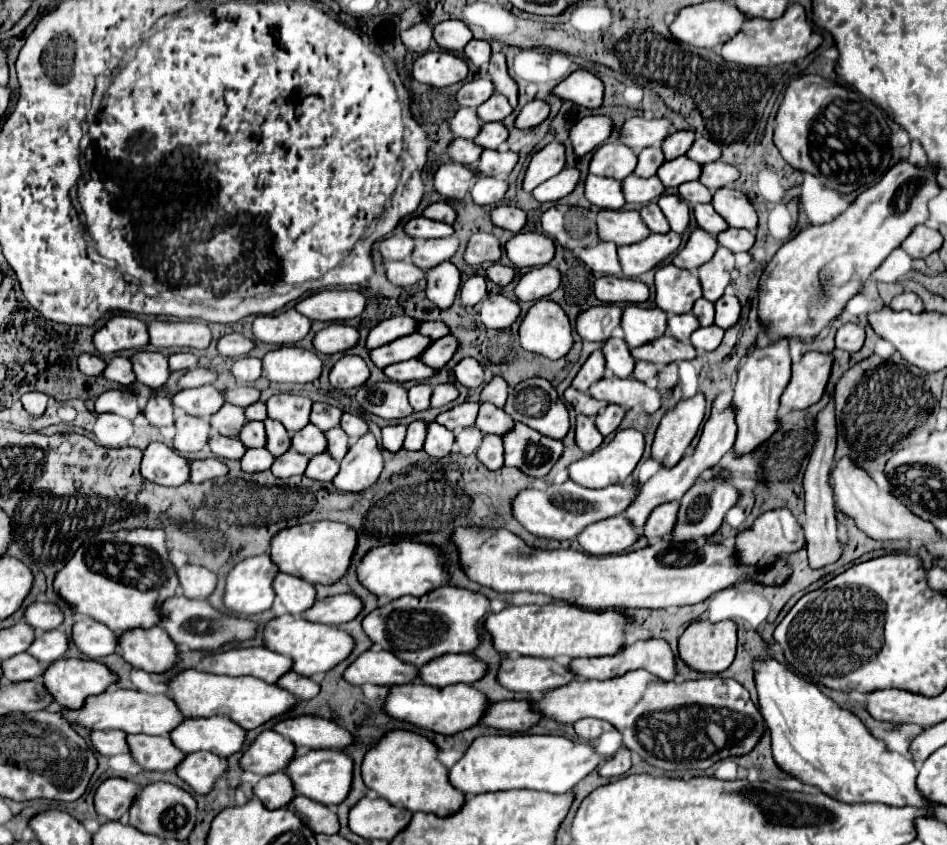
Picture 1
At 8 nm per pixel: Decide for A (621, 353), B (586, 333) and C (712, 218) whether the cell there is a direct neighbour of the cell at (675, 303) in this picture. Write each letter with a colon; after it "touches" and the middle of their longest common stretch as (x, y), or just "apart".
A: apart
B: apart
C: apart

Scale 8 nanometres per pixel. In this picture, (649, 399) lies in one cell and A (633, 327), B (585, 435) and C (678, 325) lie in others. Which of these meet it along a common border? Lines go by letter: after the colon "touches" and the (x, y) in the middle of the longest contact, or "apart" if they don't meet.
A: apart
B: apart
C: apart

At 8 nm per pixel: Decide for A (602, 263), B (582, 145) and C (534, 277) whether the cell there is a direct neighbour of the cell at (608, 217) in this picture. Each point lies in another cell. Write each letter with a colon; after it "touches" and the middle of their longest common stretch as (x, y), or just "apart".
A: touches (610, 241)
B: apart
C: apart

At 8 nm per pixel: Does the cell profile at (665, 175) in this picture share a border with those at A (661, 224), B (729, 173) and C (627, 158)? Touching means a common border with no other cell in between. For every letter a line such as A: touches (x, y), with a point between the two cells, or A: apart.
A: apart
B: touches (701, 172)
C: apart

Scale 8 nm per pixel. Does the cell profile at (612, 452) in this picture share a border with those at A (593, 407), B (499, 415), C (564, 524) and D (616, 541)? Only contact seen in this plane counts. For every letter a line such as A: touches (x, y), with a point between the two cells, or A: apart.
A: apart
B: apart
C: touches (601, 487)
D: apart

